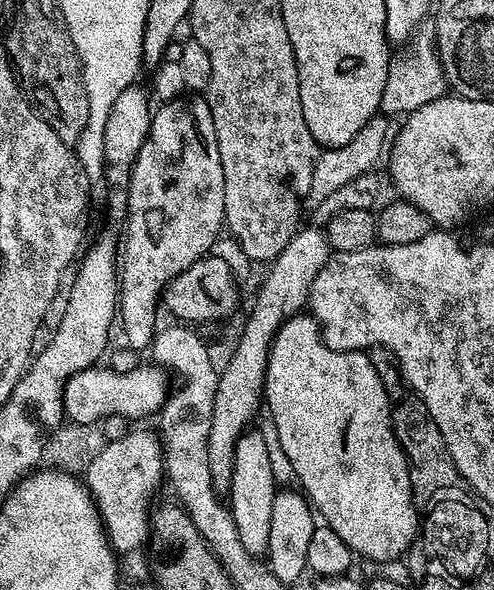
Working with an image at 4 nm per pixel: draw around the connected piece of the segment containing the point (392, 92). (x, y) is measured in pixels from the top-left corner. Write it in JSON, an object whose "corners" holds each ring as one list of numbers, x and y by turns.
{"corners":[[426,19,412,39,400,50,401,53,392,58,387,71,387,84,383,86,383,99,380,112,385,115,414,113,419,107,431,103,435,99,446,96,447,82,441,60,437,54,437,23]]}

